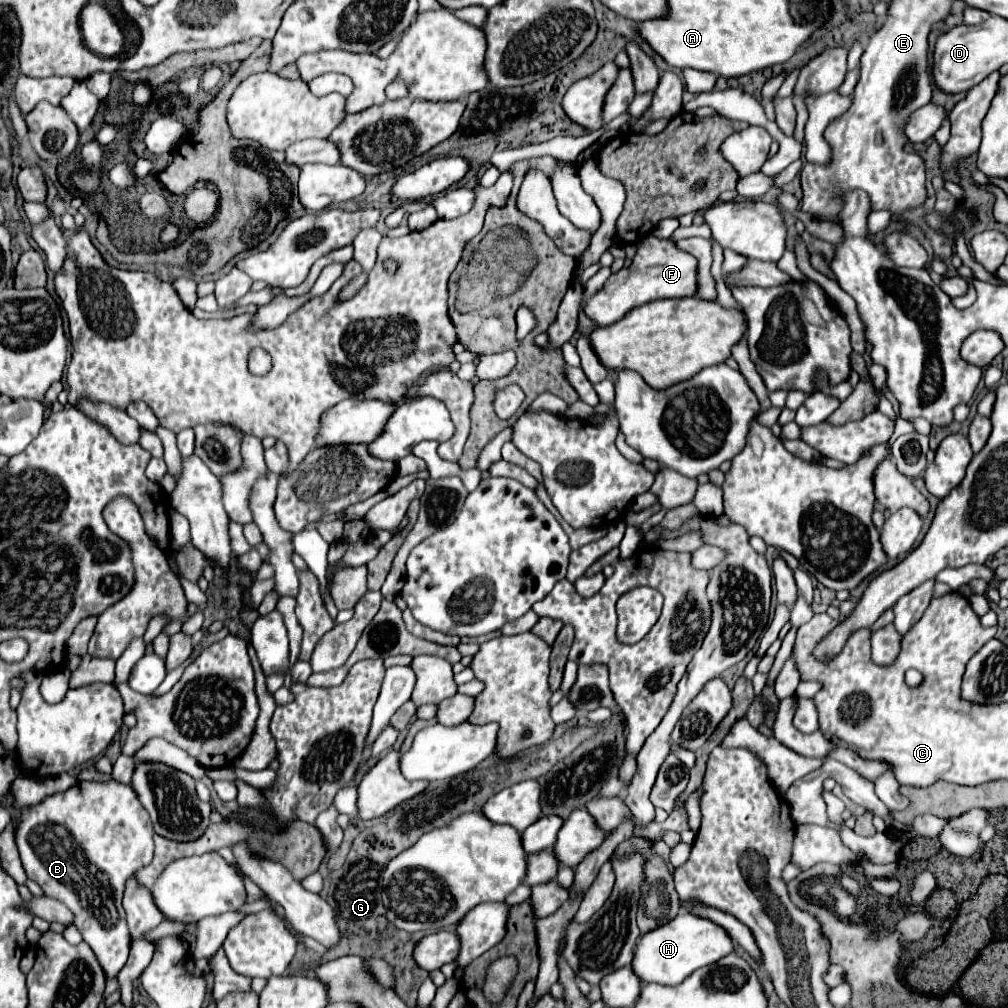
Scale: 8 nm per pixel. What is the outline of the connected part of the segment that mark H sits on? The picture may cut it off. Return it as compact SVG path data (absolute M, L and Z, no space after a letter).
M682 913L676 919L672 919L670 923L666 923L658 929L646 933L644 937L640 937L638 947L634 951L634 959L632 959L632 969L646 983L678 985L680 981L684 981L684 977L690 977L696 969L706 967L710 963L716 963L730 953L734 953L734 941L728 937L728 931L724 927L716 925L714 921L708 921L706 917L694 917L694 913Z

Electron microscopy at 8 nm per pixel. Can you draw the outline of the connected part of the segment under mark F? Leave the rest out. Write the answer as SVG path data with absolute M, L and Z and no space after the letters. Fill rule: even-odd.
M648 235L638 243L638 253L628 269L614 273L604 289L586 301L586 315L594 319L598 325L606 327L620 321L624 315L632 311L632 307L640 307L654 299L668 297L690 297L696 293L696 259L682 249L676 249L672 239L658 239Z

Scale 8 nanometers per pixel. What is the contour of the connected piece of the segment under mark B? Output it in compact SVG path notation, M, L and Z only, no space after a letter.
M78 781L68 791L56 793L44 799L40 805L24 809L20 825L16 829L16 843L22 865L30 879L34 879L44 893L60 899L76 917L76 927L84 941L96 953L106 979L114 979L128 961L130 933L126 925L126 913L122 909L124 883L140 869L150 865L154 857L154 831L148 811L138 801L138 795L130 785L110 781Z

